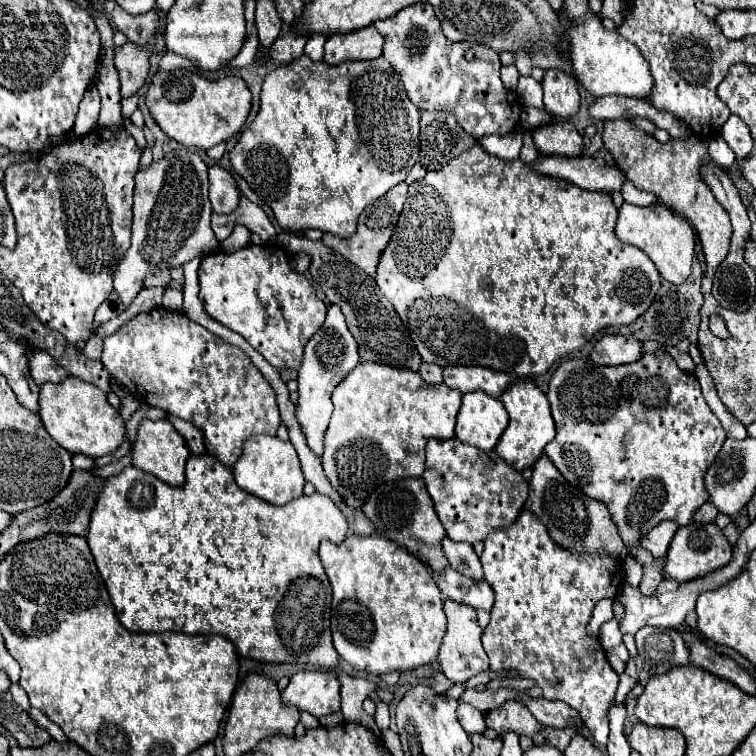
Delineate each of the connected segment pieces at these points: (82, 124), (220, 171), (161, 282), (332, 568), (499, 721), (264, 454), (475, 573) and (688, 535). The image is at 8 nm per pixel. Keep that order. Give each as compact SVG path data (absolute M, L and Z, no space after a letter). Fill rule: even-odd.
M92 84L92 88L88 88L88 92L84 94L84 98L80 102L78 118L76 118L76 124L70 132L70 140L76 140L78 136L84 136L86 132L90 132L96 126L98 112L100 112L100 96Z
M210 165L208 179L212 210L216 214L232 214L240 204L240 190L232 172L219 165Z
M164 270L164 272L158 272L158 274L152 274L144 280L144 286L146 288L152 288L152 286L160 286L160 288L168 288L170 284L170 272Z
M350 534L340 544L322 540L320 542L320 558L322 558L322 566L324 566L324 570L326 570L328 578L330 578L330 584L332 584L332 620L330 620L332 640L334 640L336 652L346 662L350 662L360 672L368 672L368 674L380 676L380 674L386 674L386 672L392 672L392 670L404 672L404 670L412 670L412 668L418 668L418 666L426 666L426 664L430 664L430 662L434 662L438 658L438 648L440 648L444 632L446 632L446 616L444 616L444 610L442 610L442 594L440 594L432 574L428 572L428 568L416 556L412 556L412 552L400 548L398 544L392 544L392 540L388 540L388 538L380 536L380 534L372 534L372 536L366 536L366 538Z
M510 700L510 702L502 704L500 708L486 712L486 726L496 730L498 734L506 732L506 730L514 730L514 732L526 734L526 736L534 736L542 728L542 724L518 700Z
M256 434L256 436L250 436L246 442L244 442L244 448L242 448L242 456L238 458L238 462L234 464L234 478L236 478L236 484L270 502L270 504L288 504L290 500L302 496L302 488L304 488L304 474L300 470L300 462L298 462L298 454L294 450L294 446L290 444L290 440L280 440L278 436L264 436L264 434Z
M444 538L442 548L444 548L444 556L446 556L450 568L454 568L456 572L460 572L472 580L484 580L480 558L476 556L474 548L468 542L454 542L450 538Z
M692 522L684 528L678 528L678 532L668 548L668 556L664 558L662 574L664 574L664 578L672 578L676 582L688 582L688 580L700 578L716 568L726 566L730 562L730 558L732 558L732 546L728 544L726 536L714 522L712 524Z

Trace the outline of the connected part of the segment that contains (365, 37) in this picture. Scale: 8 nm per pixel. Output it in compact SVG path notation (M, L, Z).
M374 26L348 34L332 34L324 44L324 62L340 64L346 60L374 60L382 56L384 38Z

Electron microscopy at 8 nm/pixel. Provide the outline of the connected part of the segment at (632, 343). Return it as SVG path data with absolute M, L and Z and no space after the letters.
M604 334L592 350L592 360L596 364L616 366L616 364L632 364L642 356L642 342L630 334Z

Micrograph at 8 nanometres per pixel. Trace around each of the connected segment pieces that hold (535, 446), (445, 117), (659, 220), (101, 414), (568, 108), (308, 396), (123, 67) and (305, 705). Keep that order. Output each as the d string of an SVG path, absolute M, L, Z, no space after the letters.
M518 378L514 380L500 396L506 412L510 414L510 424L504 430L504 434L500 436L498 444L496 444L496 452L516 470L524 470L524 468L532 468L532 464L540 458L540 454L544 452L544 446L554 438L554 420L550 414L550 402L546 398L546 394L528 378Z
M424 112L420 120L420 162L436 170L448 160L472 148L476 138L464 132L456 118L446 112Z
M624 202L618 210L616 222L616 236L632 246L638 246L648 254L648 258L656 264L660 276L672 284L682 284L690 276L692 258L694 258L694 232L686 218L672 212L664 204L652 206L634 206Z
M68 376L58 384L42 384L38 406L38 416L42 418L48 434L72 454L98 458L104 454L112 454L124 440L124 424L118 410L108 404L106 394L100 388L90 382L78 380L76 376Z
M548 70L544 74L542 88L544 88L544 104L548 112L562 118L574 116L578 112L580 94L576 88L576 80L570 74L562 70Z
M334 304L328 308L328 316L324 326L308 340L306 350L304 350L304 362L298 372L298 404L296 404L296 420L300 424L300 430L306 436L308 448L316 454L322 456L324 450L324 432L328 428L330 416L332 416L332 392L334 388L356 368L360 362L358 356L358 344L352 338L344 316L340 308Z
M124 44L114 50L114 64L120 74L120 94L128 98L144 86L148 76L148 58L152 54L152 44L148 48L138 48L136 44Z
M322 670L296 672L296 674L292 674L290 684L282 694L284 694L286 704L292 704L300 710L306 710L306 712L314 714L316 718L326 716L326 714L334 714L340 710L340 680L334 672L322 672Z

